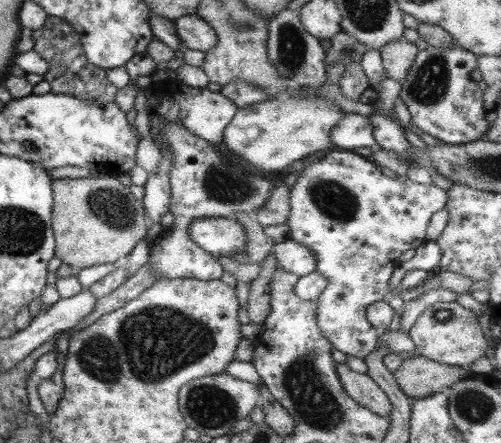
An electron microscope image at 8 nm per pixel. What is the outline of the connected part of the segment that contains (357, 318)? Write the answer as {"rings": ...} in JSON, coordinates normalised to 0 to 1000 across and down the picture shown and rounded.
{"rings":[[[657,339],[649,352],[609,375],[579,429],[573,447],[573,506],[577,533],[593,549],[621,562],[629,576],[629,612],[653,628],[645,659],[637,664],[629,718],[633,738],[661,786],[691,804],[727,810],[752,779],[754,749],[731,722],[731,695],[741,684],[768,675],[778,655],[772,632],[780,609],[792,603],[798,578],[848,540],[848,515],[860,483],[880,474],[892,454],[890,433],[868,420],[826,415],[810,397],[766,397],[735,357],[703,339]]]}

